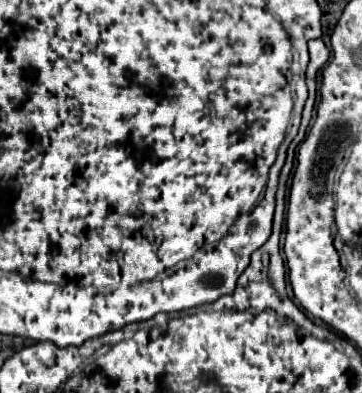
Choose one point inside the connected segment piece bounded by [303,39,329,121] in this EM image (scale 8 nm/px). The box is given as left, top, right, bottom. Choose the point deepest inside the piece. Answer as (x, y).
(319, 53)

